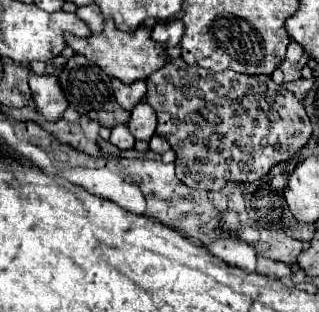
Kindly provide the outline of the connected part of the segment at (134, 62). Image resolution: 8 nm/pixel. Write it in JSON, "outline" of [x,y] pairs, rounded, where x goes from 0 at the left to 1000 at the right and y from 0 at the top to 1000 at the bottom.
{"outline":[[[332,61],[326,99],[313,112],[282,112],[270,125],[207,112],[207,144],[226,151],[232,170],[251,170],[251,176],[288,189],[345,247],[364,247],[370,260],[408,272],[439,253],[464,253],[483,228],[495,228],[502,215],[514,215],[514,202],[527,202],[520,151],[502,151],[502,138],[476,131],[470,112],[476,112],[476,93],[464,93],[451,80],[439,80],[414,106],[395,106],[395,99],[376,99],[351,61]]]}

